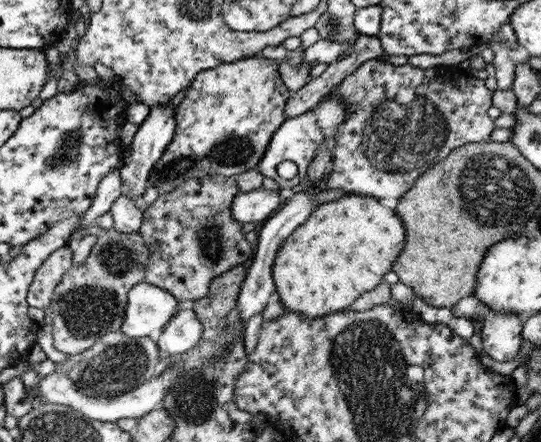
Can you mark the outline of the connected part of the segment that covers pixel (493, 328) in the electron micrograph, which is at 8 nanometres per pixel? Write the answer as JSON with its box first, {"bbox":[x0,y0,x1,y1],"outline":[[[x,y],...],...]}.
{"bbox":[476,300,523,361],"outline":[[[479,300],[476,307],[476,312],[484,315],[481,332],[483,351],[494,361],[514,359],[523,342],[521,336],[523,324],[518,319],[519,315],[495,313],[493,309],[489,309],[483,301]]]}

